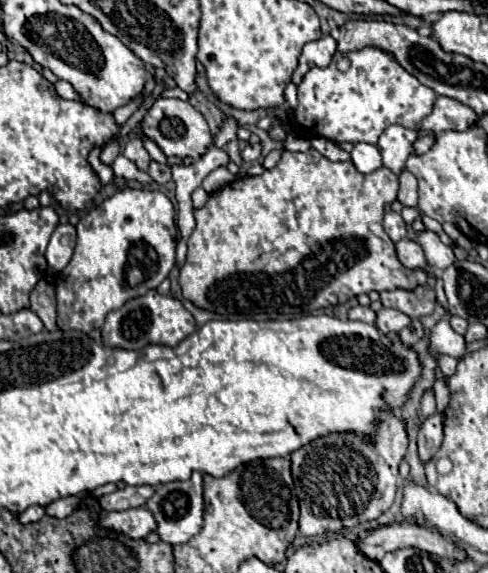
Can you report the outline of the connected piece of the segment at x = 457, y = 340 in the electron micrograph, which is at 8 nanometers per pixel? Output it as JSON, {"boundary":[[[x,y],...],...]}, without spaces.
{"boundary":[[[449,311],[443,315],[443,319],[431,329],[429,335],[429,351],[435,359],[441,355],[449,355],[460,359],[466,354],[466,341],[463,335],[455,333],[449,325]]]}

